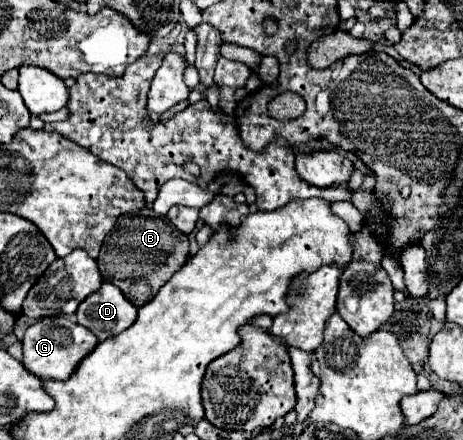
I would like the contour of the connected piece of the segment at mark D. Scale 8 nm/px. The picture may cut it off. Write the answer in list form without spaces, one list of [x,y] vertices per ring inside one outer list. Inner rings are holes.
[[[104,282],[100,290],[92,292],[78,306],[76,318],[78,318],[78,324],[94,332],[96,338],[106,340],[134,324],[136,306],[124,298],[120,288]]]

